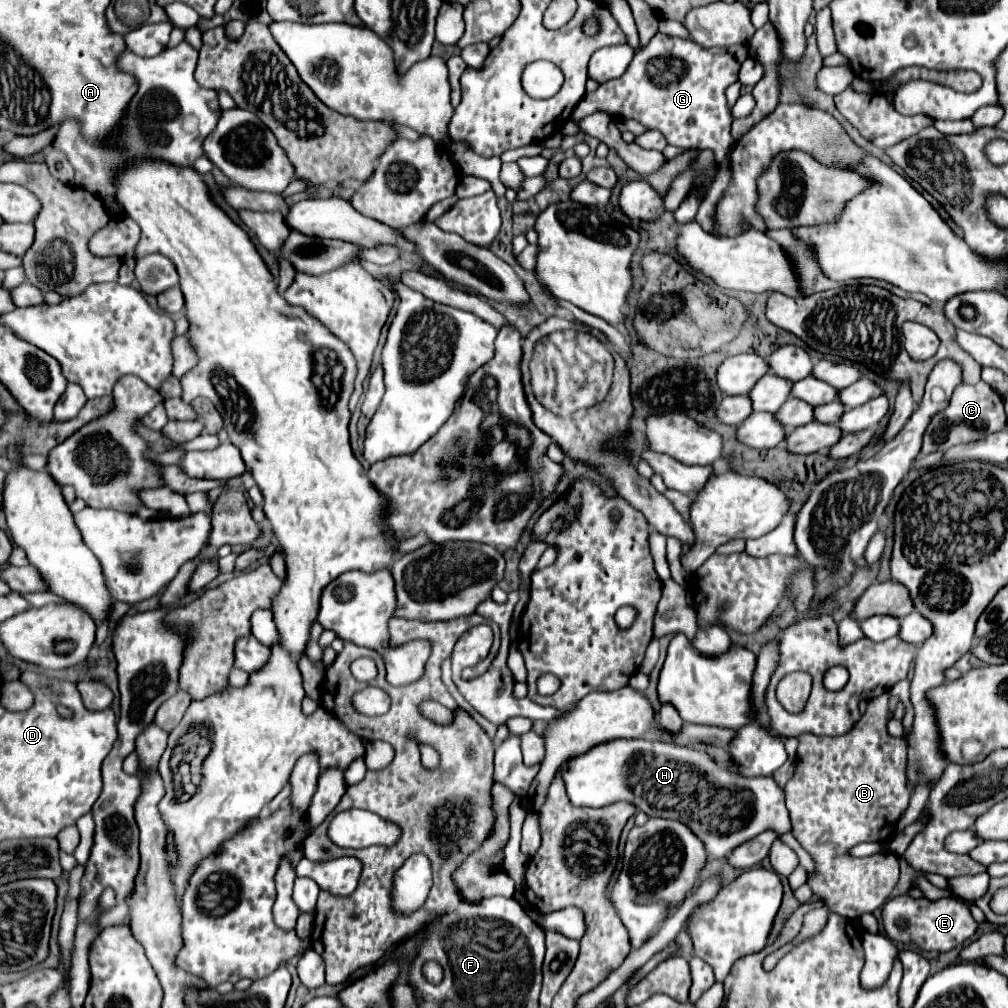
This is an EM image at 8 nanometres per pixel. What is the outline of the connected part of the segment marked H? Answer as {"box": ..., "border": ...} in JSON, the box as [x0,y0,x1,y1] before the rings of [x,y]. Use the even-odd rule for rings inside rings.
{"box":[563,738,791,858],"border":[[[645,738],[609,740],[609,742],[593,746],[589,752],[571,760],[569,768],[563,772],[563,780],[565,780],[567,796],[573,806],[601,808],[619,800],[627,800],[627,802],[633,802],[639,810],[643,810],[647,816],[683,822],[685,826],[691,828],[691,832],[695,832],[695,836],[699,836],[709,858],[727,858],[737,846],[755,838],[767,828],[779,834],[791,830],[789,812],[785,808],[785,796],[781,788],[773,782],[773,778],[743,776],[727,766],[717,764],[705,750],[681,748],[681,746],[673,746],[673,744],[665,744],[657,740],[653,742]],[[637,790],[643,790],[643,796],[637,796],[635,794]]]}

